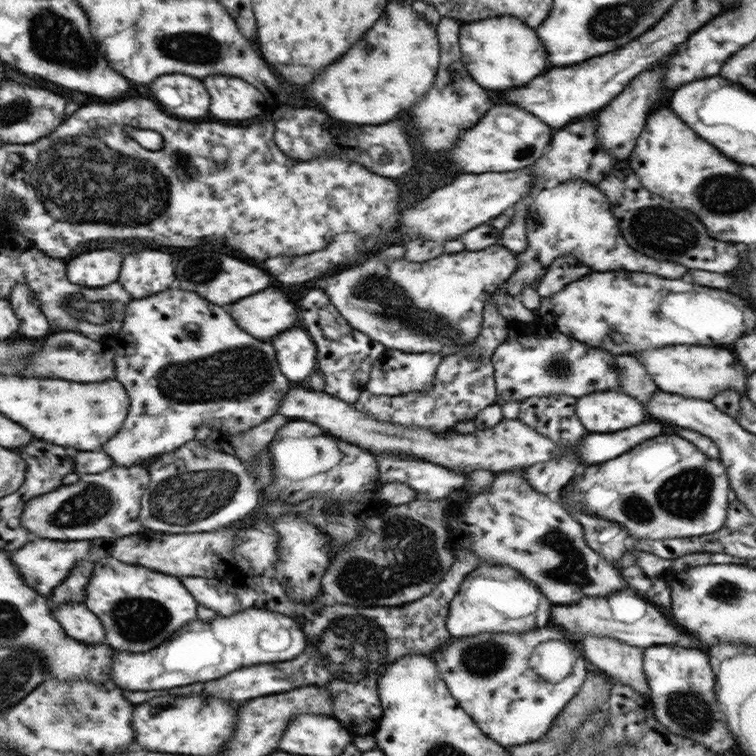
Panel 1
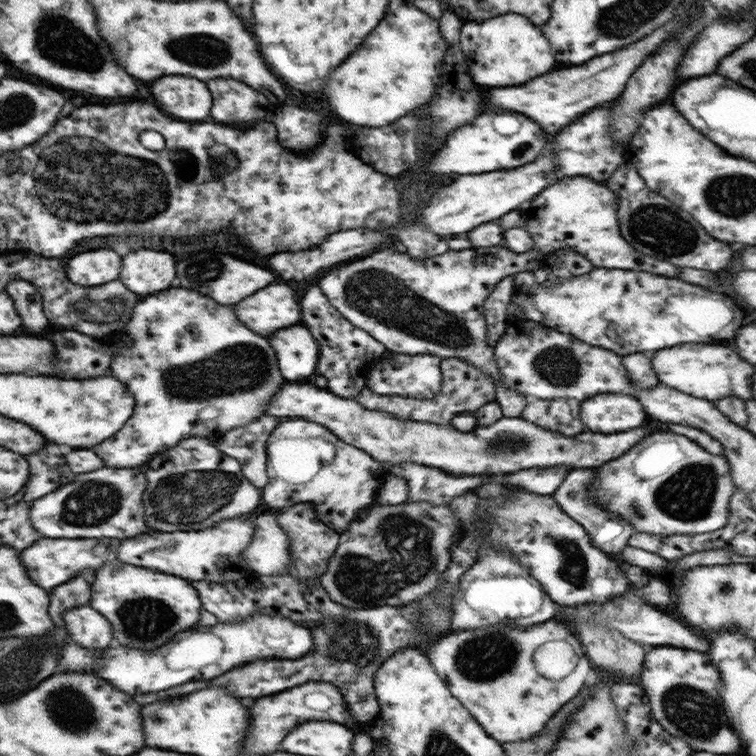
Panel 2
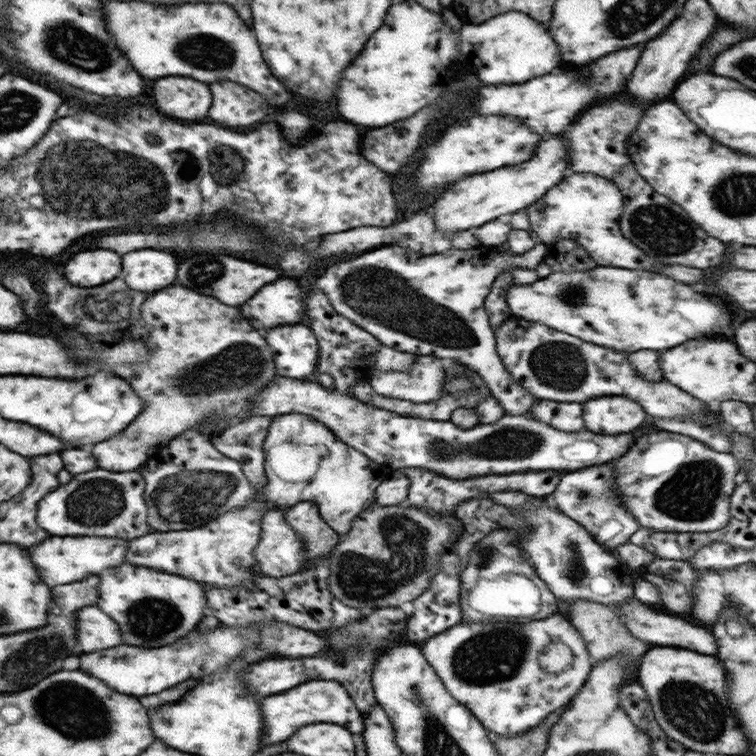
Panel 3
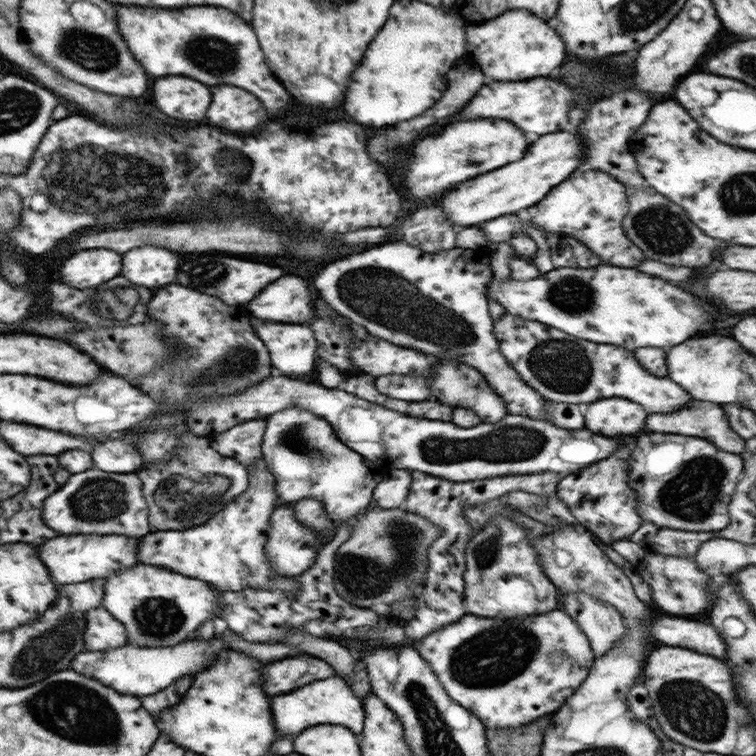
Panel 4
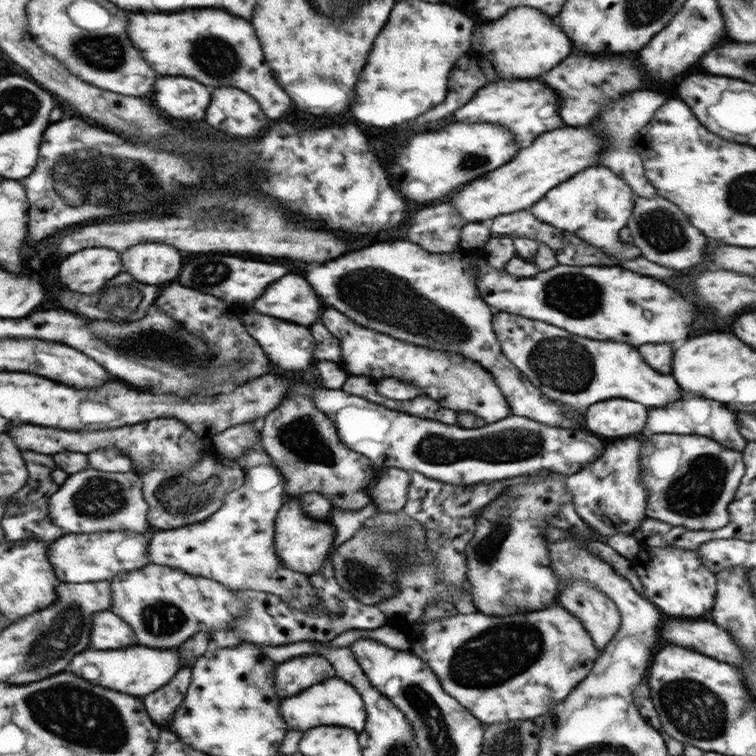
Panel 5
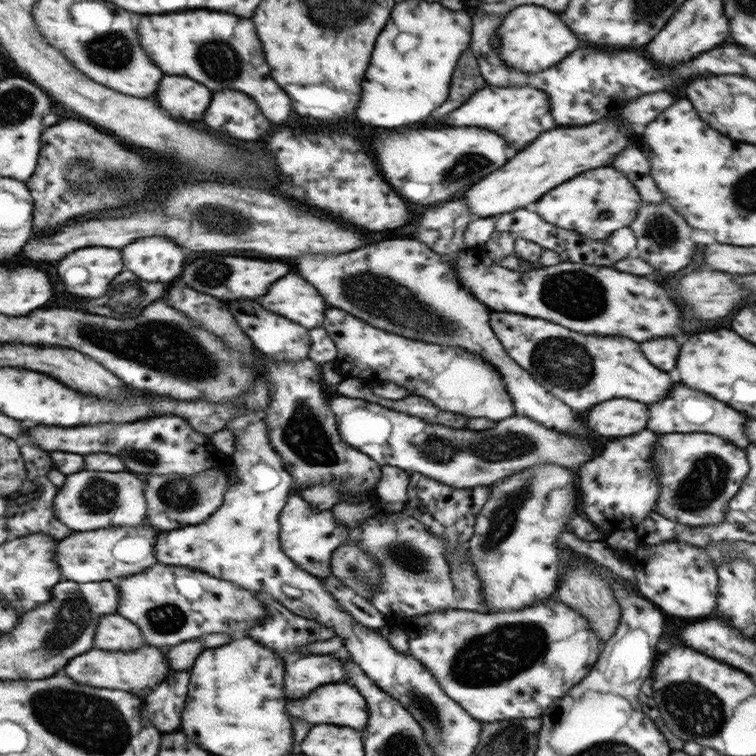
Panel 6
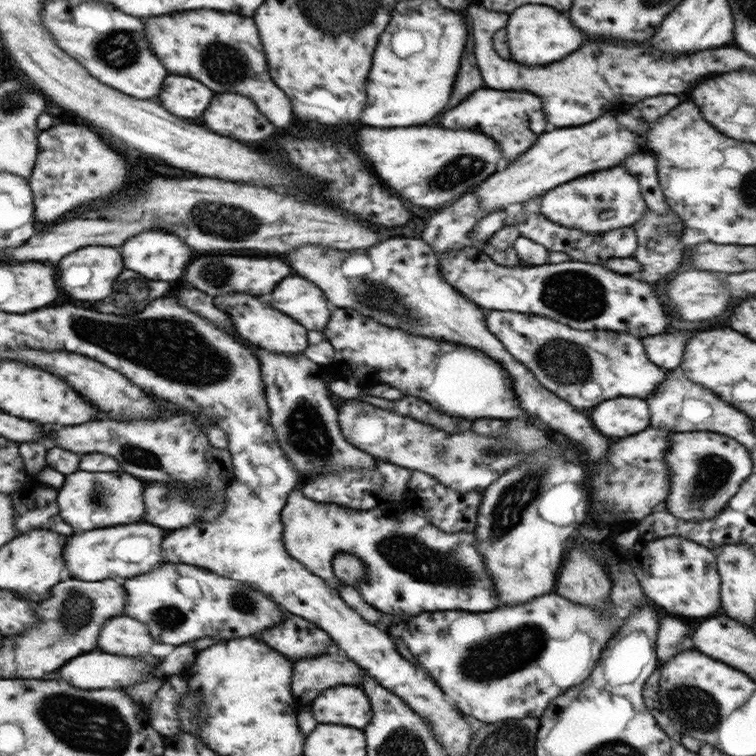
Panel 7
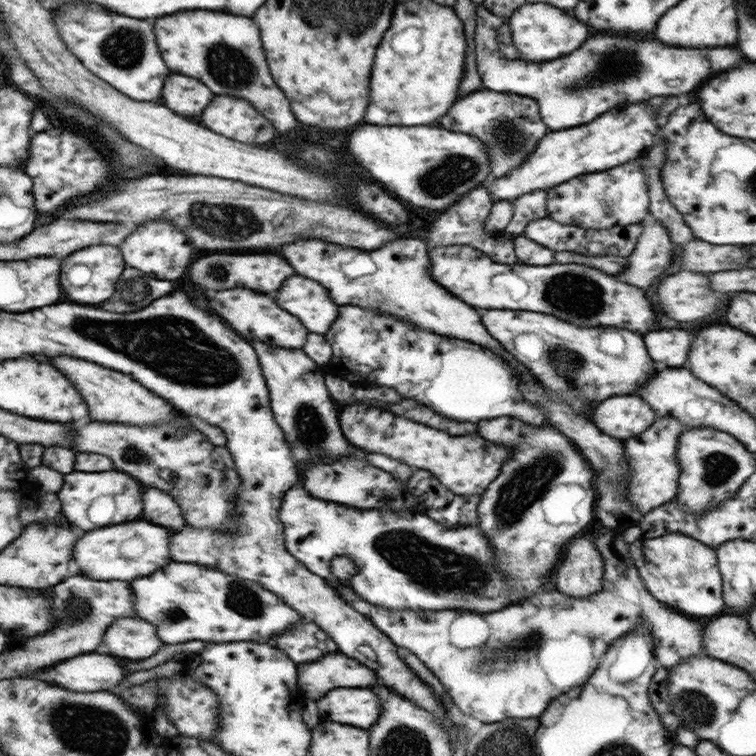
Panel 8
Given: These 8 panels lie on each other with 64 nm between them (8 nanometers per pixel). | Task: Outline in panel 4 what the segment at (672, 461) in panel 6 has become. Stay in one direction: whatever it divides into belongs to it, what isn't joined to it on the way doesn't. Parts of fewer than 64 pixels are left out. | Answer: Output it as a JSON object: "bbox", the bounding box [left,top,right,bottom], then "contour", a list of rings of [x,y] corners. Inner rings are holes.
{"bbox":[628,434,743,534],"contour":[[[643,434],[633,442],[633,454],[628,460],[628,485],[636,494],[636,513],[641,522],[650,522],[658,528],[699,531],[712,534],[728,526],[728,504],[743,473],[743,458],[725,452],[703,438],[680,434]]]}

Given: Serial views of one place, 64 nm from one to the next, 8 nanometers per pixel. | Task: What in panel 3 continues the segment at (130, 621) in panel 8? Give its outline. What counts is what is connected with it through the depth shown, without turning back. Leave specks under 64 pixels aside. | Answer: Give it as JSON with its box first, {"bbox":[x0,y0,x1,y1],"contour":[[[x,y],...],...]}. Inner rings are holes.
{"bbox":[78,605,123,652],"contour":[[[98,605],[80,610],[78,639],[85,652],[97,652],[123,644],[120,626]]]}

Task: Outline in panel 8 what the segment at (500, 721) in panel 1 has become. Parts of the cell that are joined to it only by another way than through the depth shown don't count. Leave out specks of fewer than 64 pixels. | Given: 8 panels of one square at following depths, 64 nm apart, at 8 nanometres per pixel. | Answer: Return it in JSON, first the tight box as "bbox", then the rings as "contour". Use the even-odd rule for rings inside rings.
{"bbox":[336,525,707,723],"contour":[[[596,525],[593,529],[593,542],[595,547],[600,554],[603,556],[604,561],[604,574],[602,577],[602,589],[592,596],[586,596],[585,598],[575,598],[574,596],[564,596],[557,590],[547,591],[545,593],[534,593],[533,598],[527,598],[525,602],[517,604],[517,606],[507,606],[503,610],[497,610],[497,612],[492,613],[475,613],[473,611],[466,610],[411,610],[406,608],[405,610],[391,610],[390,608],[381,608],[380,606],[375,606],[374,604],[369,604],[365,602],[362,598],[356,595],[356,592],[349,587],[348,583],[337,582],[338,587],[336,590],[337,594],[344,599],[345,603],[349,606],[353,606],[358,612],[369,619],[381,632],[388,635],[392,642],[397,646],[407,648],[409,652],[412,652],[418,659],[429,669],[433,674],[439,678],[439,682],[443,685],[446,694],[451,698],[451,703],[455,704],[455,707],[463,713],[463,715],[468,715],[478,720],[481,723],[497,723],[503,721],[507,718],[535,718],[539,716],[547,702],[563,692],[567,692],[569,688],[573,686],[579,686],[583,684],[591,673],[595,670],[601,655],[605,652],[605,649],[609,645],[613,644],[615,640],[619,640],[621,636],[628,633],[635,625],[640,625],[645,623],[650,628],[650,633],[652,634],[652,639],[654,642],[654,654],[656,657],[657,667],[665,671],[669,670],[673,665],[679,664],[681,660],[685,660],[687,657],[691,656],[701,656],[703,650],[701,650],[701,644],[699,644],[699,638],[701,638],[701,630],[703,630],[703,622],[707,622],[707,618],[703,620],[693,620],[693,618],[685,618],[681,614],[675,614],[676,611],[671,610],[669,607],[661,604],[656,598],[653,598],[648,590],[645,590],[645,585],[643,579],[640,577],[639,572],[635,569],[632,559],[630,558],[628,551],[628,544],[623,542],[621,531],[617,531],[613,528],[608,528],[608,531],[601,533],[605,530],[605,526]]]}

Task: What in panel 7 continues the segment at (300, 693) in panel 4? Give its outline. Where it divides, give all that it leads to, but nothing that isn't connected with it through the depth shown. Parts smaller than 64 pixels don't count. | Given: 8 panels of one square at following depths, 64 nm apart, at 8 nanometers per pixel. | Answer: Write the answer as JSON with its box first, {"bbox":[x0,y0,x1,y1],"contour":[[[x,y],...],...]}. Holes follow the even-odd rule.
{"bbox":[309,685,373,730],"contour":[[[337,685],[315,695],[309,703],[315,722],[339,724],[364,730],[372,720],[373,708],[359,686]]]}

